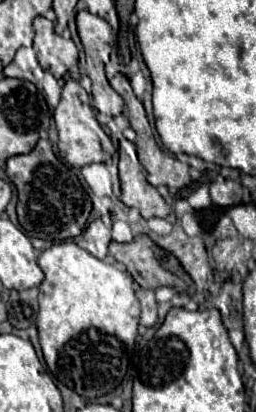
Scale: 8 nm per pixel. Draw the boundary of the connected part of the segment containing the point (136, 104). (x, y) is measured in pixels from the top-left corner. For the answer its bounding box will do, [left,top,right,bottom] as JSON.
[110,74,190,188]

